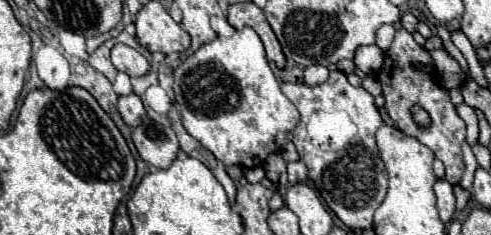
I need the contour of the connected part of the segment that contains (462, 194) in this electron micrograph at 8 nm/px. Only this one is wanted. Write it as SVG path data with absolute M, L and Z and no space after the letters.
M455 184L453 192L455 192L455 200L457 200L457 210L463 210L471 198L471 192L467 188L463 188L461 184Z

